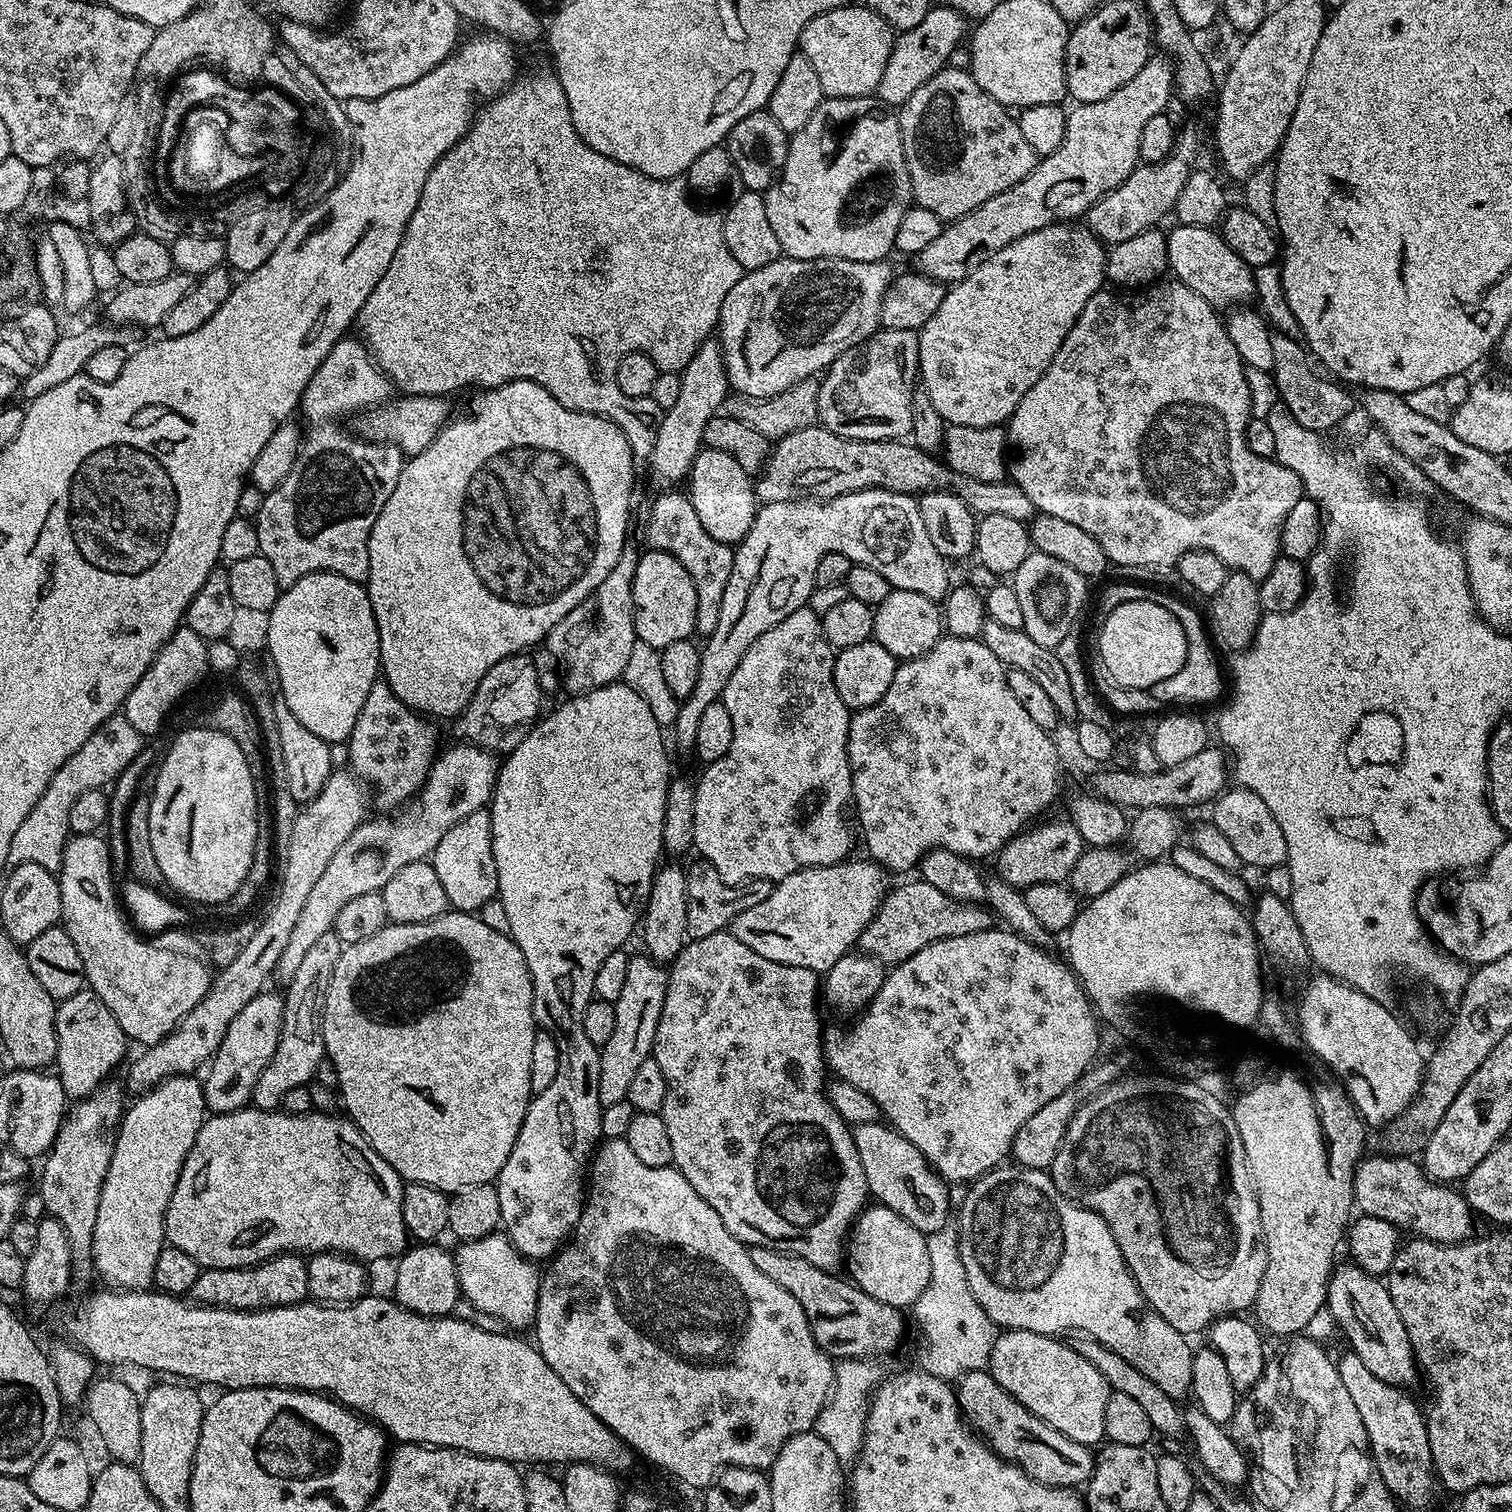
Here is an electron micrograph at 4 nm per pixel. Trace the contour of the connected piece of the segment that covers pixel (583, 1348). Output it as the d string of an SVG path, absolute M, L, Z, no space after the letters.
M623 1139L604 1140L590 1161L590 1176L591 1172L592 1181L587 1181L584 1209L580 1211L576 1228L547 1265L548 1272L546 1268L540 1281L534 1343L542 1358L546 1358L554 1374L558 1374L558 1378L574 1390L577 1398L637 1457L642 1456L654 1467L669 1472L674 1479L692 1488L707 1488L726 1468L771 1469L778 1452L790 1437L815 1429L818 1414L832 1395L832 1381L836 1379L833 1357L827 1356L818 1346L810 1322L802 1306L798 1306L798 1298L794 1298L790 1290L782 1290L778 1282L766 1278L766 1274L750 1262L748 1248L726 1230L722 1218L718 1218L718 1210L714 1210L714 1206L710 1206L710 1202L706 1202L690 1182L686 1182L676 1167L646 1166Z

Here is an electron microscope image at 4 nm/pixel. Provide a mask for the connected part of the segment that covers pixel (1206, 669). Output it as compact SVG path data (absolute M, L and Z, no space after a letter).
M1140 584L1110 585L1100 596L1101 613L1107 614L1111 612L1114 607L1114 602L1119 602L1121 600L1149 600L1150 602L1158 602L1158 606L1166 606L1166 610L1170 610L1170 614L1174 614L1174 618L1178 618L1178 622L1186 634L1188 653L1186 654L1186 662L1182 666L1182 670L1178 670L1178 674L1174 674L1170 678L1158 682L1150 690L1152 696L1158 698L1158 702L1161 706L1208 704L1211 700L1218 699L1220 696L1220 687L1222 687L1223 684L1225 687L1226 680L1225 677L1224 680L1220 677L1220 664L1216 661L1217 649L1214 647L1213 641L1206 631L1205 621L1204 624L1200 621L1199 614L1196 613L1190 605L1183 604L1182 601L1175 600L1174 597L1167 596L1164 592L1155 592L1152 588L1143 588Z

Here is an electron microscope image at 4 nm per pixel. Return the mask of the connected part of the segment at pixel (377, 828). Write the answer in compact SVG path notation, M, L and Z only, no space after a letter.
M467 742L453 745L445 752L443 749L432 761L432 769L420 787L418 798L403 805L395 814L380 814L377 820L365 819L354 834L334 850L334 858L330 858L318 882L314 882L298 923L290 933L290 942L286 942L286 950L282 950L282 956L278 958L274 976L277 981L281 980L281 985L286 986L292 981L302 957L314 947L314 942L318 942L322 934L333 931L342 906L346 906L350 898L378 892L394 878L394 874L398 874L398 870L402 870L402 866L428 860L450 826L462 822L462 818L474 814L474 810L491 805L501 765L498 756L496 760L497 753Z

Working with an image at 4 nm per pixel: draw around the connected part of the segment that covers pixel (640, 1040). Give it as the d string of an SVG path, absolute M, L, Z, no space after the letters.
M647 954L633 955L626 974L626 986L622 995L614 1001L614 1034L610 1042L600 1048L600 1073L598 1074L598 1098L601 1105L613 1104L627 1100L630 1081L642 1062L652 1054L654 1030L658 1030L658 1018L666 1002L668 985L668 968Z

